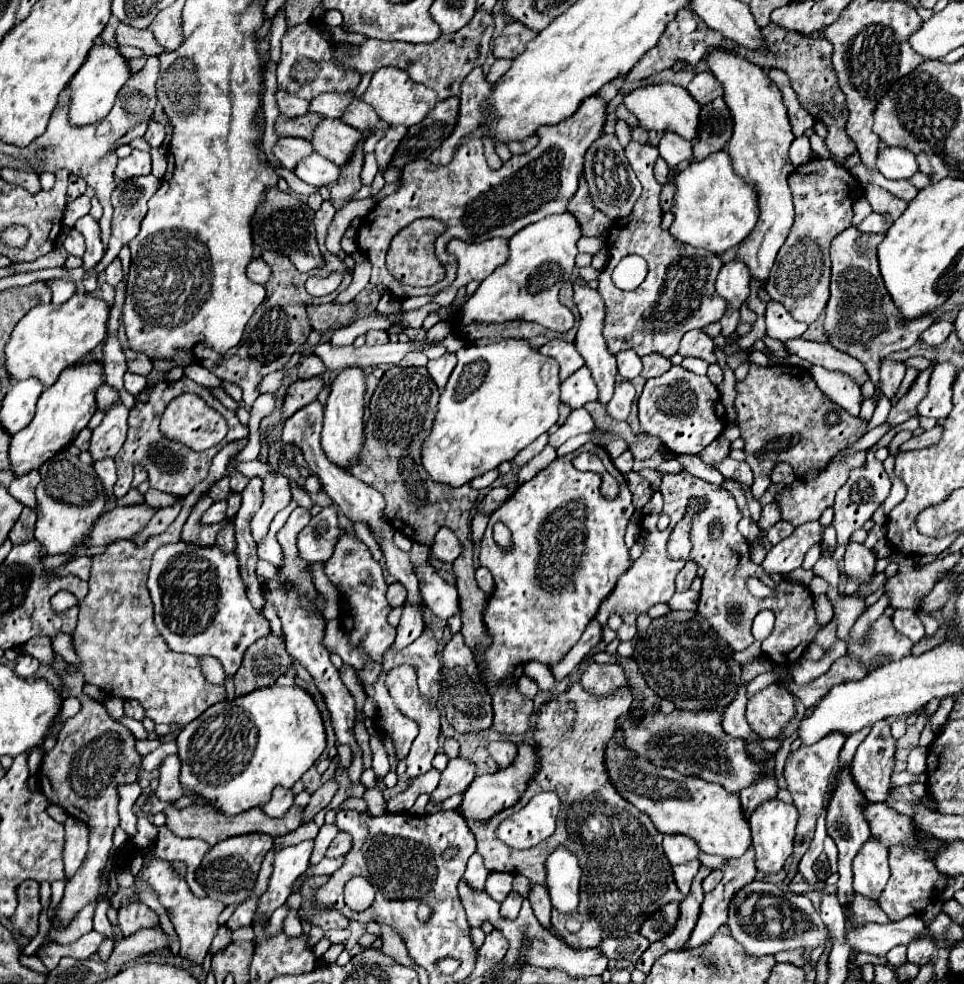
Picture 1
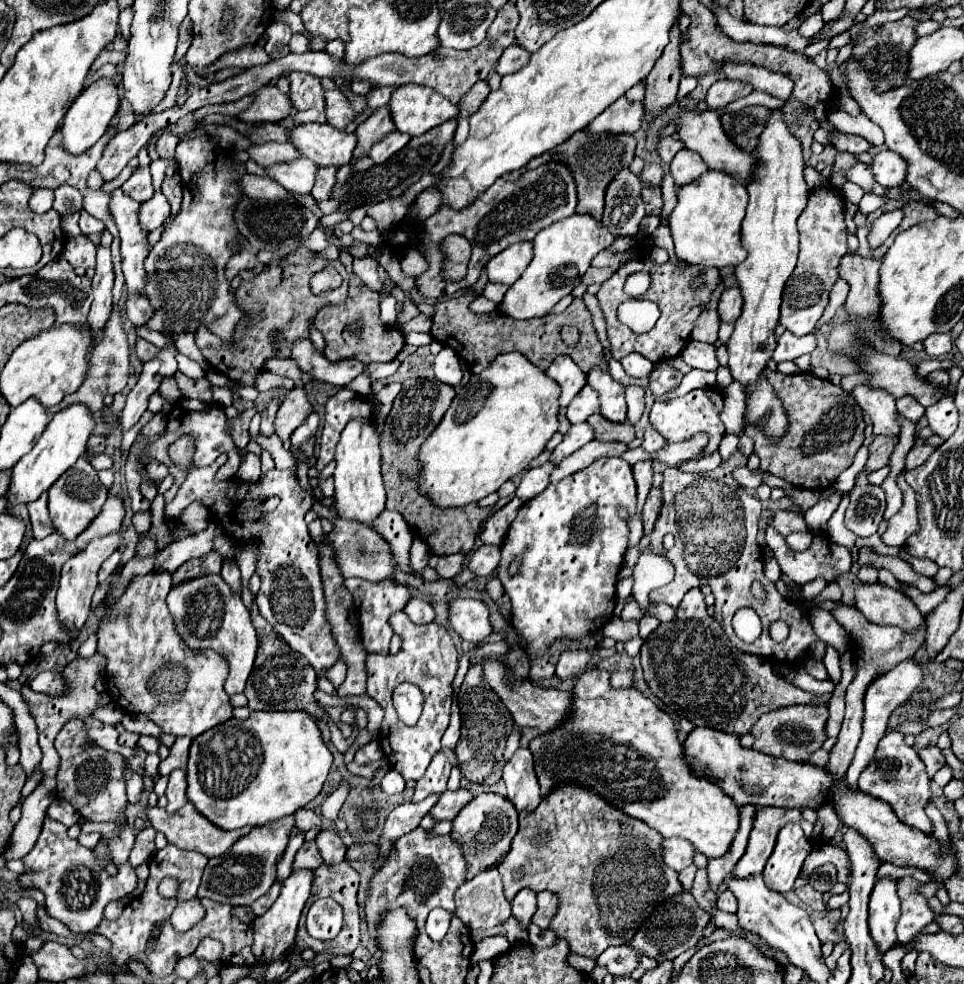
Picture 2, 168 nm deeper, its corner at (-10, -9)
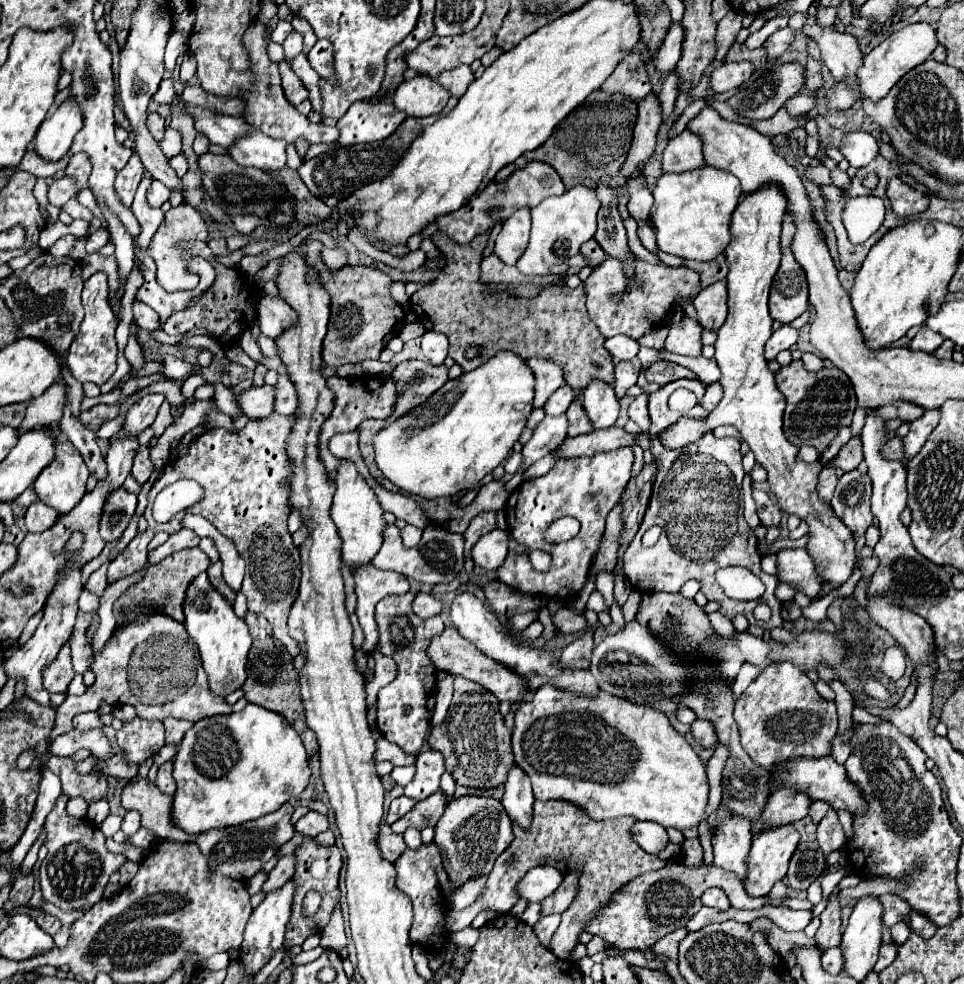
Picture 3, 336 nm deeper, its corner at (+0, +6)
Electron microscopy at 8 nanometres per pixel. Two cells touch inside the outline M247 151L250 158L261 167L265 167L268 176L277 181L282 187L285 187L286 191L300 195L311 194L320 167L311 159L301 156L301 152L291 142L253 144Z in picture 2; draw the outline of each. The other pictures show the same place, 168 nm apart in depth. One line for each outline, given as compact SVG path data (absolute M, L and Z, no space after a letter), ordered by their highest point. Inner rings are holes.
M291 142L253 144L247 151L250 158L265 168L290 163L291 160L301 157L301 152Z
M301 156L300 159L291 160L290 163L266 167L266 171L268 176L285 187L286 191L293 194L310 195L320 167L311 159Z

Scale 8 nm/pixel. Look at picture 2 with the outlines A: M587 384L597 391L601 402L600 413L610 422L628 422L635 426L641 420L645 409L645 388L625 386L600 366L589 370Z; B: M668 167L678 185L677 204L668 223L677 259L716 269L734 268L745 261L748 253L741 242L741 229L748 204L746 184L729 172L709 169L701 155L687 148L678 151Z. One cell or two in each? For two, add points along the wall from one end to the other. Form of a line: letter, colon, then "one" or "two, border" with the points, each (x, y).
A: two, border (626, 386), (624, 390), (627, 409), (625, 413), (626, 421)
B: two, border (709, 169), (699, 177), (678, 187)

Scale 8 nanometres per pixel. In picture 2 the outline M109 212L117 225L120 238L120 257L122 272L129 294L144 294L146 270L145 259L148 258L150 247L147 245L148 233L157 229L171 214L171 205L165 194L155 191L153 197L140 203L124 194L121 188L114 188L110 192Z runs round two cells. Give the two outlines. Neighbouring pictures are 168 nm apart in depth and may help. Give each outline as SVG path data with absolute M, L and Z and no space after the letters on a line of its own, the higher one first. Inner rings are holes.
M121 188L110 192L109 212L118 229L122 272L129 294L144 294L144 262L150 250L148 233L140 227L138 210L139 202L125 195Z
M155 191L153 197L140 203L140 210L138 210L138 220L140 227L149 233L154 231L163 222L169 218L171 214L171 205L165 194L161 191Z

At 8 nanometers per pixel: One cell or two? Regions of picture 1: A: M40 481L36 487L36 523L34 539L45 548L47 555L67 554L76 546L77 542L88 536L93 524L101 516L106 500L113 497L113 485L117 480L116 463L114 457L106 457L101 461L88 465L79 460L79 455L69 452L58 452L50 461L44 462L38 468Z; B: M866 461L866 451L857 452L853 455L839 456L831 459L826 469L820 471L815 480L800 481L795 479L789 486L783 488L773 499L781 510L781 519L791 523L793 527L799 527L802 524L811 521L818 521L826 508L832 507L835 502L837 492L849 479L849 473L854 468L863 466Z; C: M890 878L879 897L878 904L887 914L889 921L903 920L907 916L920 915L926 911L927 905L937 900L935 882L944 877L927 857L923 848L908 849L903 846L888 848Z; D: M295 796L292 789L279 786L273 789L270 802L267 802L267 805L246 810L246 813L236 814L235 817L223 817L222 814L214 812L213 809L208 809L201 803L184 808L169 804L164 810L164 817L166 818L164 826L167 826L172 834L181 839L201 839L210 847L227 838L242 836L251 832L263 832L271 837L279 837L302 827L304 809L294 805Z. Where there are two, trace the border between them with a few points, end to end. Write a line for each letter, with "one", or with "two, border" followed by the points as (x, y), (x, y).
A: two, border (93, 466), (100, 481), (107, 496)
B: one
C: one
D: two, border (293, 804), (281, 817), (269, 816), (262, 811), (262, 807)

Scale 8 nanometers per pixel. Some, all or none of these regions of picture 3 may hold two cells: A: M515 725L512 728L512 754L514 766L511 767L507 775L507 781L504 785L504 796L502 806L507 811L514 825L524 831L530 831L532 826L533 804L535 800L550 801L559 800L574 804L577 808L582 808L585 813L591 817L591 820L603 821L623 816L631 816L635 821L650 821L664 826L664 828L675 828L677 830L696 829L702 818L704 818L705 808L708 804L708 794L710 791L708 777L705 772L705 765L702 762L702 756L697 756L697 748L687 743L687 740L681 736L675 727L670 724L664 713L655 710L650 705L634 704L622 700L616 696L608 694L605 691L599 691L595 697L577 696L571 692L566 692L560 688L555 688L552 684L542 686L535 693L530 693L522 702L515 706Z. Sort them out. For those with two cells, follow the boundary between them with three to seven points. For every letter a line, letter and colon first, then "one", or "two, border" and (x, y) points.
A: two, border (514, 765), (530, 780), (532, 794), (536, 799)

